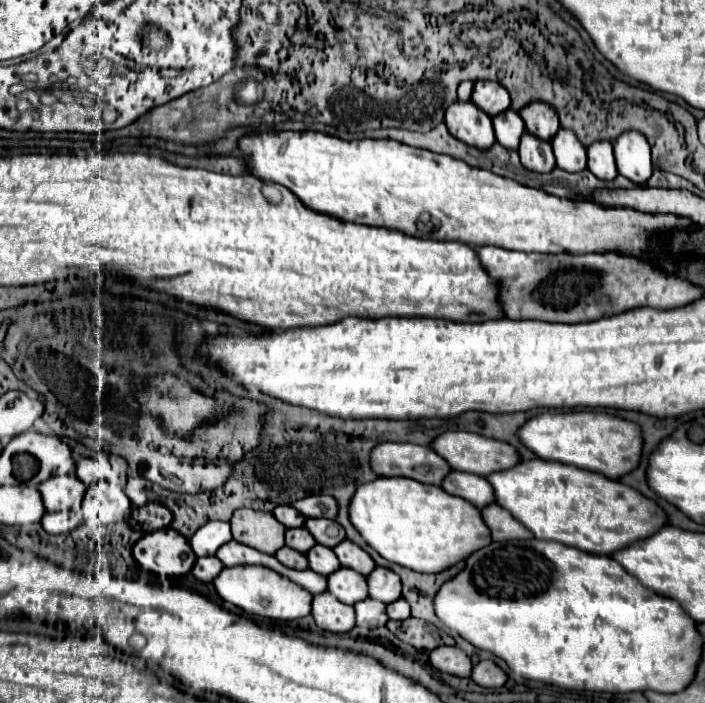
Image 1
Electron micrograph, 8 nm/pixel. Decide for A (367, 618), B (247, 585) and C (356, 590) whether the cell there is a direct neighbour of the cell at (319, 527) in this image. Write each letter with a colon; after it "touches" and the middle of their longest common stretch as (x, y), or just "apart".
A: apart
B: apart
C: apart

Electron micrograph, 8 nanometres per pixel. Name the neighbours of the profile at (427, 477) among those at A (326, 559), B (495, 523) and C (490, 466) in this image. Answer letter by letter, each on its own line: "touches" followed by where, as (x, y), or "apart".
A: apart
B: apart
C: touches (440, 456)

